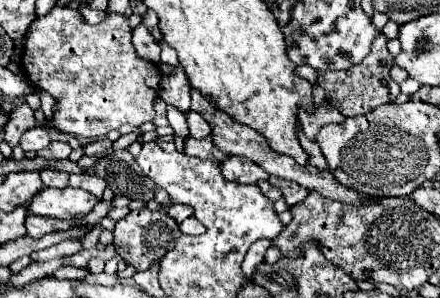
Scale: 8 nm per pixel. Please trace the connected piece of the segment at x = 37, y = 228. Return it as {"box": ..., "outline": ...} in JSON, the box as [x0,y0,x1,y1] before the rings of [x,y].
{"box":[26,214,72,238],"outline":[[[34,214],[26,218],[28,236],[34,236],[34,238],[40,238],[42,234],[48,234],[50,230],[64,230],[66,226],[72,226],[72,224],[66,220],[54,220],[54,218],[44,218],[44,216],[34,216]]]}

